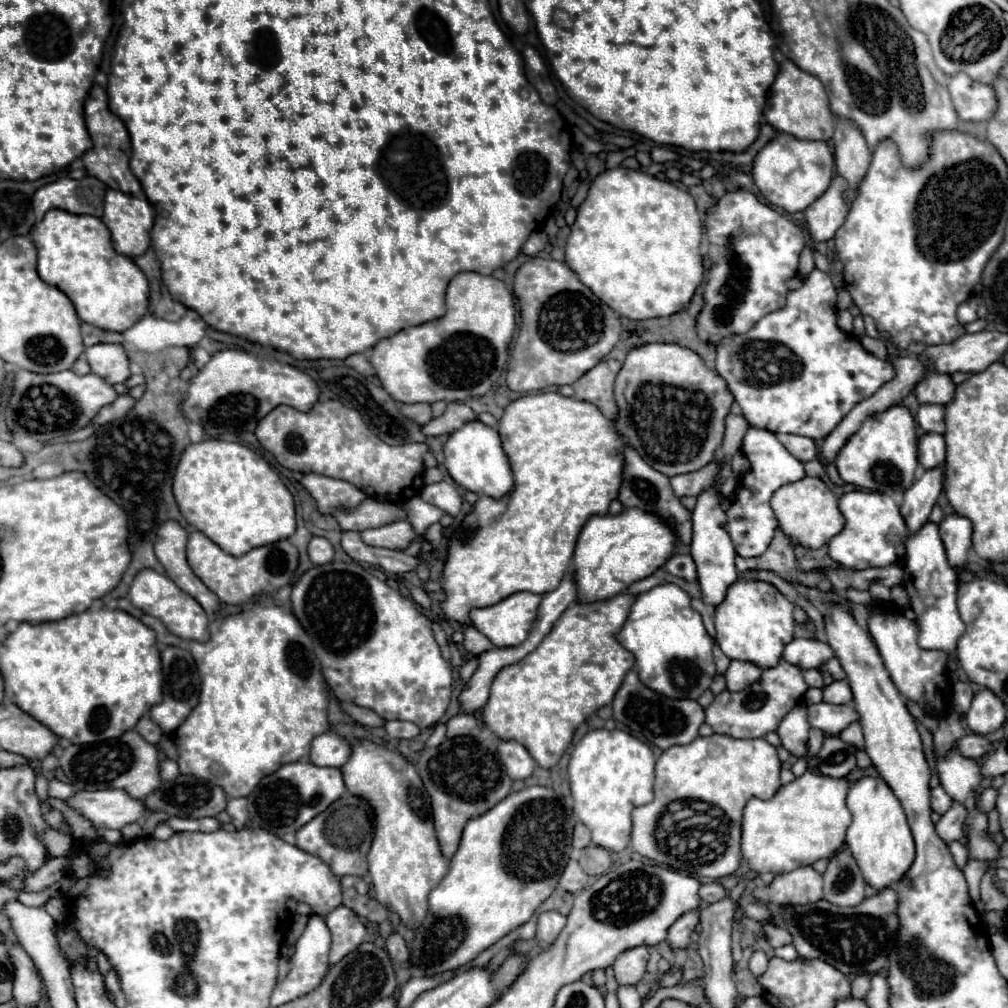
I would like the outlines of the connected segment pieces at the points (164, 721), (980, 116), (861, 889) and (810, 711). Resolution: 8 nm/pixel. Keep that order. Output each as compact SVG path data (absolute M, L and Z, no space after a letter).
M167 646L161 652L161 658L163 658L163 676L165 676L163 702L155 704L149 712L149 716L153 716L153 722L157 722L165 734L173 734L187 720L191 710L197 706L199 690L201 690L201 678L199 678L199 672L197 672L197 666L193 662L191 652L185 648Z
M957 72L949 78L949 92L961 120L983 122L989 120L997 108L993 88L971 80L965 72Z
M847 848L839 850L823 874L823 898L837 906L857 906L865 900L865 882Z
M819 702L807 706L807 722L811 724L811 728L817 728L827 736L839 736L855 720L857 720L857 712L851 704L835 706L835 704Z

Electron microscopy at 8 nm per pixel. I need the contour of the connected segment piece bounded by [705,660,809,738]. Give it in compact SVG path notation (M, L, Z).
M781 660L775 668L763 670L761 680L757 680L757 684L751 684L747 690L723 690L719 696L715 696L713 704L705 708L705 722L713 728L715 734L731 738L763 738L767 732L777 728L781 716L785 716L785 712L789 712L793 704L801 702L807 688L809 686L803 680L803 672L797 666Z

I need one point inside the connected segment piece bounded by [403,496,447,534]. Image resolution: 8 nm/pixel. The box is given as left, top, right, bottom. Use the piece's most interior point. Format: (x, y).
(421, 515)

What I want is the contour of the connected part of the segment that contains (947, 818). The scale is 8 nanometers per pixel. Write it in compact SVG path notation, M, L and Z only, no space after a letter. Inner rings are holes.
M955 802L949 812L945 812L941 816L941 820L935 824L935 832L939 834L941 840L951 842L951 840L959 840L963 836L963 824L967 818L967 808L961 802Z

